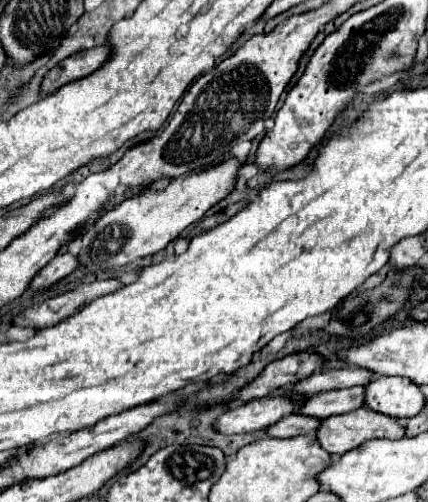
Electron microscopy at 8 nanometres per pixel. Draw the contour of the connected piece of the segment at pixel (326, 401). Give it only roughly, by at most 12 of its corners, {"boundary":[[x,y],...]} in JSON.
{"boundary":[[365,387],[307,397],[301,413],[317,419],[355,411]]}

